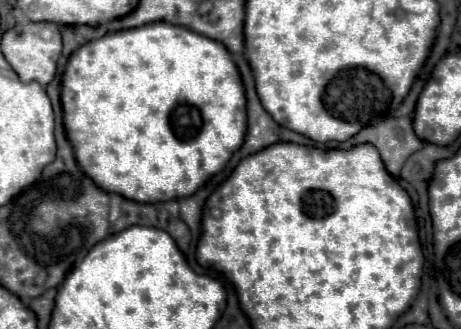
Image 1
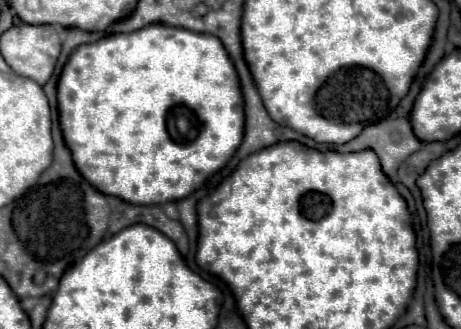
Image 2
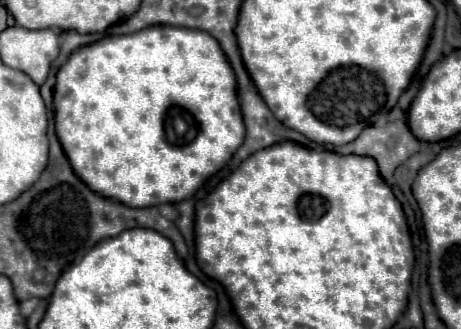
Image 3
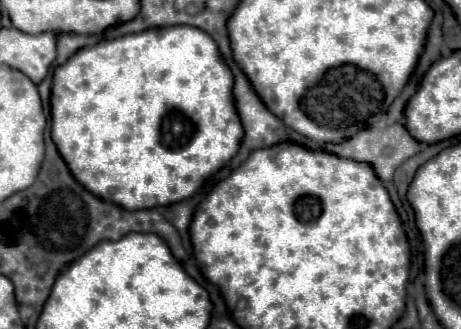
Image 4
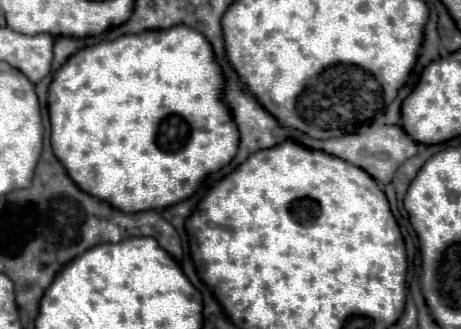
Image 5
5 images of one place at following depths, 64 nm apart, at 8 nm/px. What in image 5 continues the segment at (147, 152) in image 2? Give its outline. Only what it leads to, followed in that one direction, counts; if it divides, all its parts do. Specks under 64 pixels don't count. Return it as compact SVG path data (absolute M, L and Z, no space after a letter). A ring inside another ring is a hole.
M172 26L168 30L146 30L140 34L126 34L116 40L110 40L110 42L100 42L96 46L88 46L84 50L78 50L76 54L72 54L68 58L68 62L56 72L56 76L50 84L48 110L50 110L50 124L52 124L54 154L68 170L68 176L80 186L80 190L84 190L100 200L110 202L114 208L118 208L122 212L162 210L166 206L178 204L178 202L190 198L208 174L226 166L238 150L240 132L236 128L236 122L232 120L230 108L224 102L224 86L226 86L226 80L224 80L220 64L214 60L212 44L206 40L204 34L200 34L188 26Z

